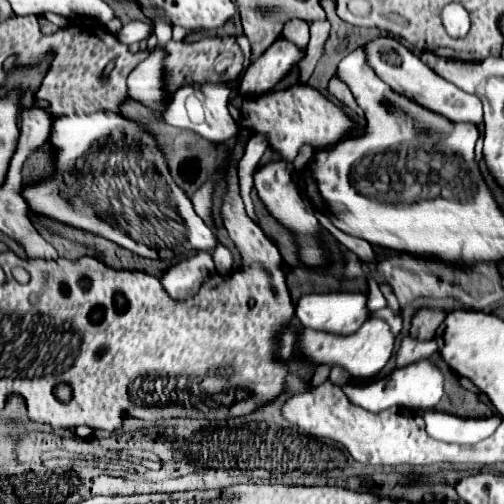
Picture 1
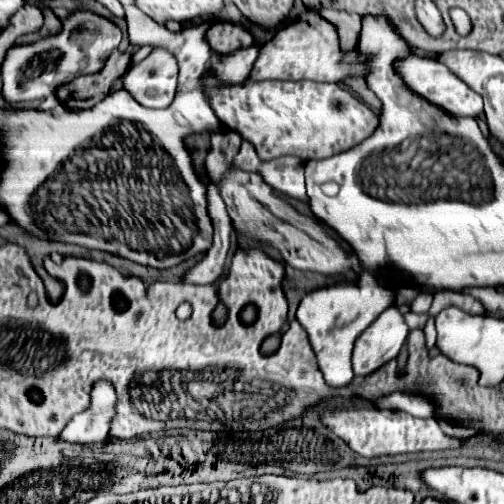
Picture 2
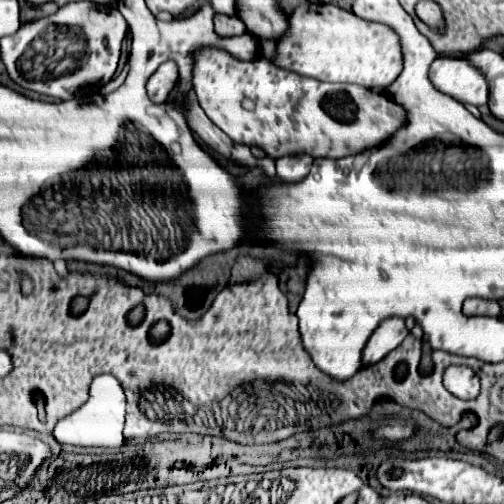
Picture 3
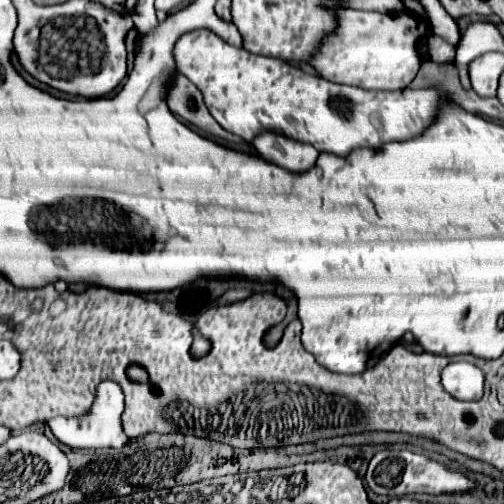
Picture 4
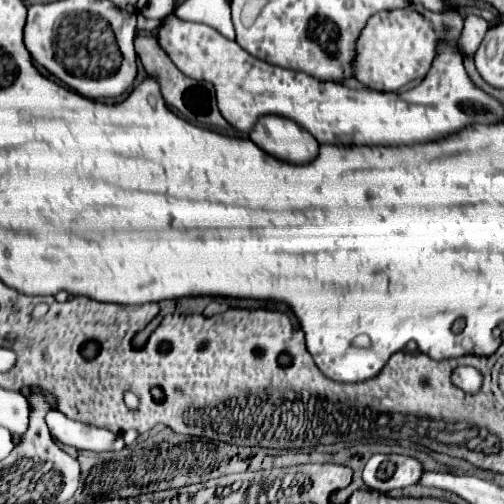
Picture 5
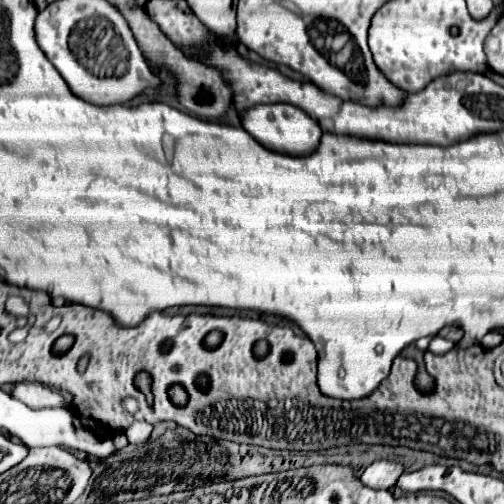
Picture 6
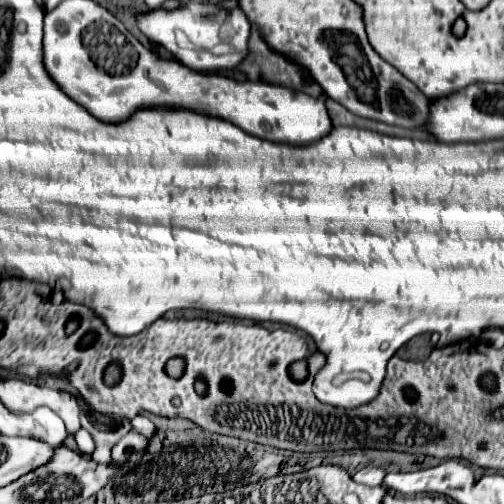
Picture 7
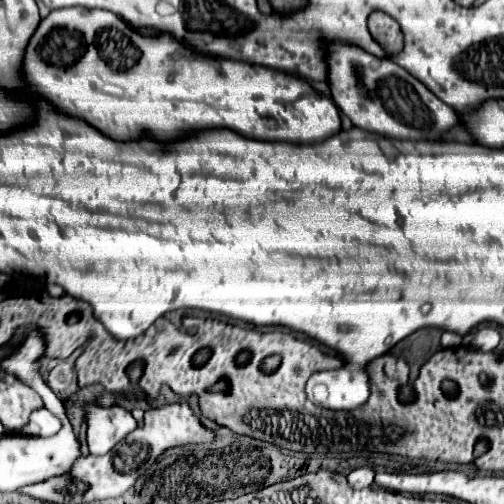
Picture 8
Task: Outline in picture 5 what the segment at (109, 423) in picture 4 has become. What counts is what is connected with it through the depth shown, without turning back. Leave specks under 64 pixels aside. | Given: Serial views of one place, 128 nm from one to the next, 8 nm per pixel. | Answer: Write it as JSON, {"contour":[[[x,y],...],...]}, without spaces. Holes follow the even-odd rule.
{"contour":[[[50,410],[46,414],[46,424],[50,434],[68,446],[74,446],[78,450],[90,450],[90,452],[108,452],[108,450],[122,450],[124,448],[124,440],[116,434],[112,434],[110,430],[104,428],[96,428],[96,426],[88,426],[76,420],[70,420],[68,416],[64,416],[60,410]]]}

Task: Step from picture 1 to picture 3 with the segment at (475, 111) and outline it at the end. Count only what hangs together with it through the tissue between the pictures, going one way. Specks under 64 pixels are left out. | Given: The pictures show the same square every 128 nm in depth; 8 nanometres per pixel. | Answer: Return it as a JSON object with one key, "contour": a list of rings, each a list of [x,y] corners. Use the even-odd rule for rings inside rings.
{"contour":[[[436,58],[430,68],[430,80],[440,92],[458,102],[474,106],[484,106],[488,102],[488,82],[484,74],[464,58]]]}

